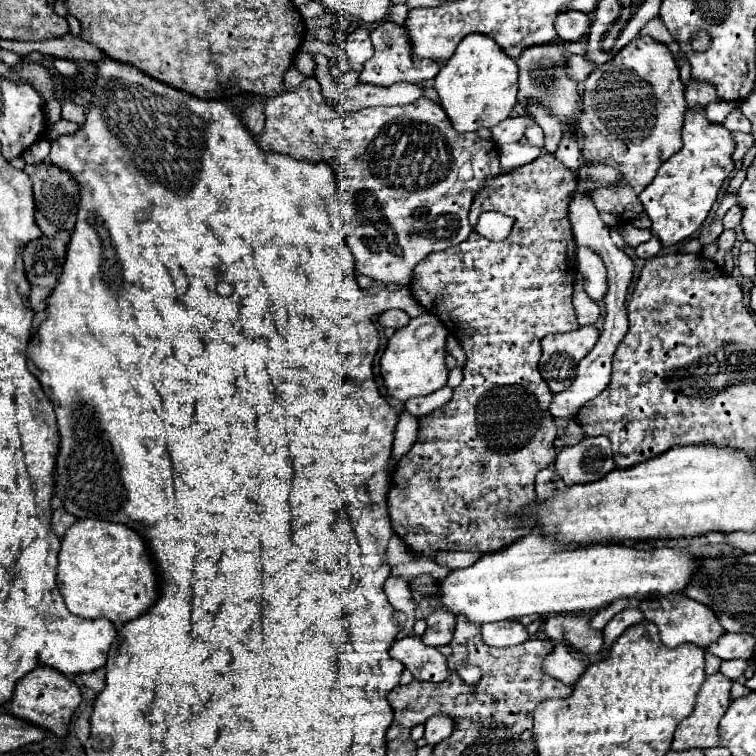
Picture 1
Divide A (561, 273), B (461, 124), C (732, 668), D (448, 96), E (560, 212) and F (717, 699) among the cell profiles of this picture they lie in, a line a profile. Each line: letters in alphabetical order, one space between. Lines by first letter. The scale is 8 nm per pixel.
A E
B D
C
F

